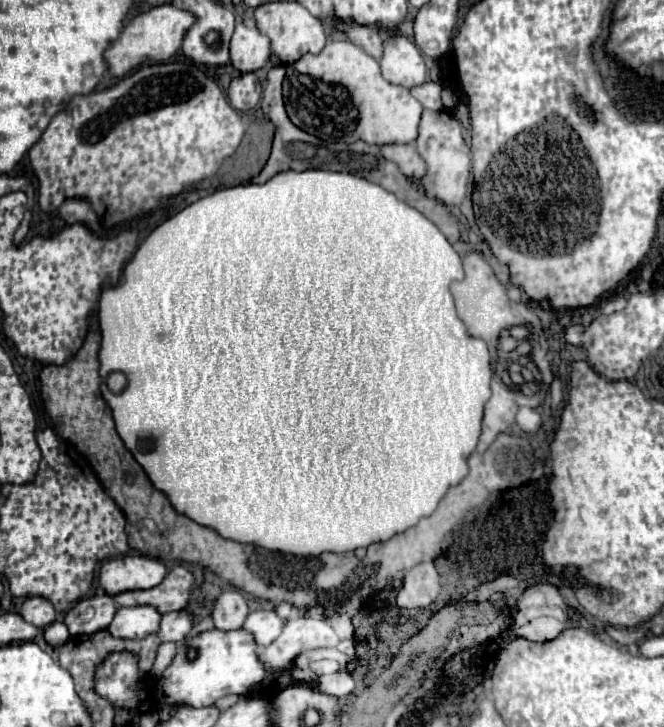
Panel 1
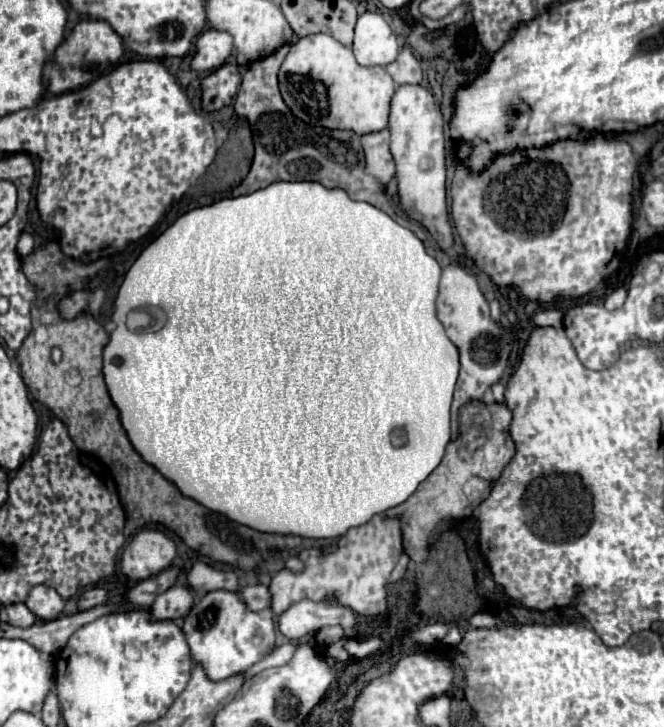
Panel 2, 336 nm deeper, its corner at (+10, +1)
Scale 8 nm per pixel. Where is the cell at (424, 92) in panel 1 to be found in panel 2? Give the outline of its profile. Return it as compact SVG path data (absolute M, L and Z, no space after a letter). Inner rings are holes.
M408 46L400 48L396 62L390 62L386 66L386 72L394 78L396 84L420 84L420 80L422 80L420 62Z

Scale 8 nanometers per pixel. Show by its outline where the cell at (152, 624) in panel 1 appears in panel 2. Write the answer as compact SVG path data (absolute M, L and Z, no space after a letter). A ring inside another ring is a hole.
M172 586L156 598L150 612L154 620L178 620L188 614L194 604L194 592L184 586Z

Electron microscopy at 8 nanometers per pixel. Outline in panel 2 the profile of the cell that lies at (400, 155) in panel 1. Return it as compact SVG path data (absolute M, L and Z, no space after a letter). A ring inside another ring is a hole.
M386 128L380 132L362 136L362 148L366 154L366 170L380 184L388 184L390 178L396 174L394 158L388 146L390 146L390 132Z

